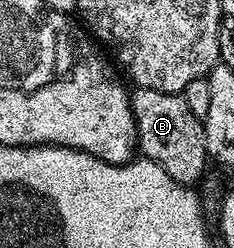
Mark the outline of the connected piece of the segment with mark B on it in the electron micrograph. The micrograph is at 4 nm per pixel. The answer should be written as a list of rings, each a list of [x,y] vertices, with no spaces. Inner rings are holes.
[[[136,87],[130,95],[132,116],[136,122],[136,142],[143,158],[154,161],[174,177],[174,181],[185,185],[196,185],[210,167],[203,122],[190,113],[183,94],[162,93],[158,89]]]

